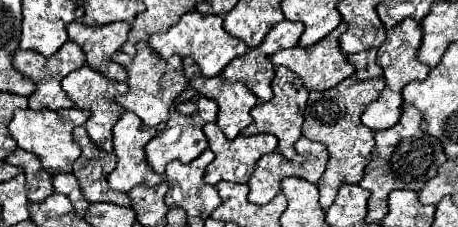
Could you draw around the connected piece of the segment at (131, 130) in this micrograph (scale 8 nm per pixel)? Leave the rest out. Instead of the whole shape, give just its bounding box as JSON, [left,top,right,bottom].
[108,112,166,192]

